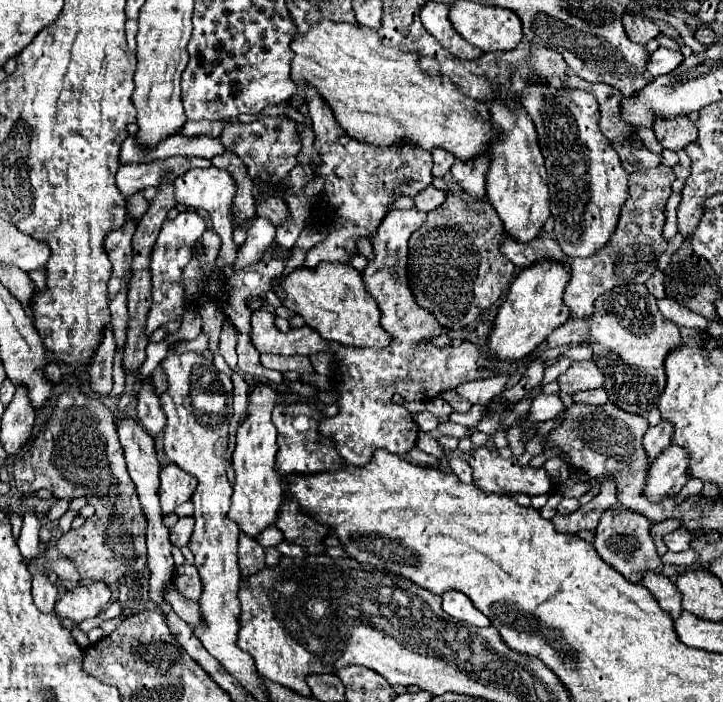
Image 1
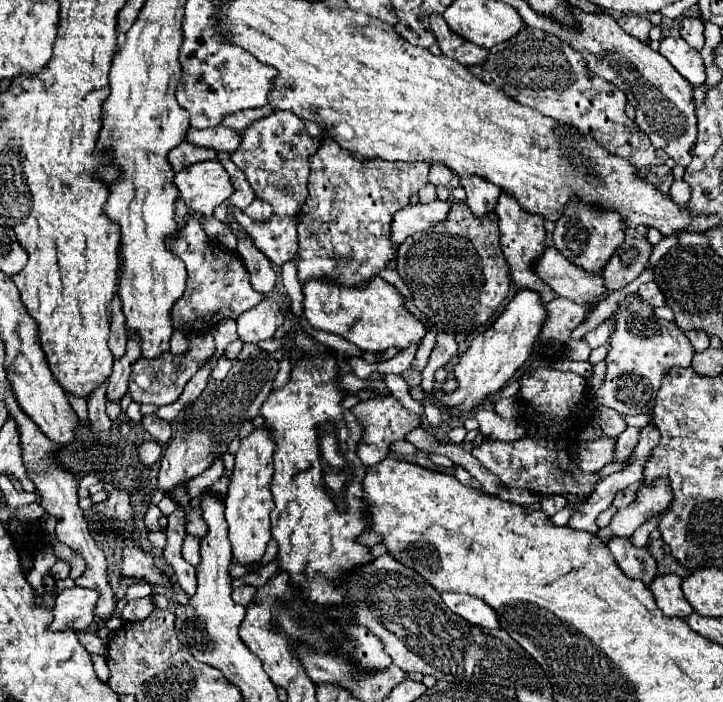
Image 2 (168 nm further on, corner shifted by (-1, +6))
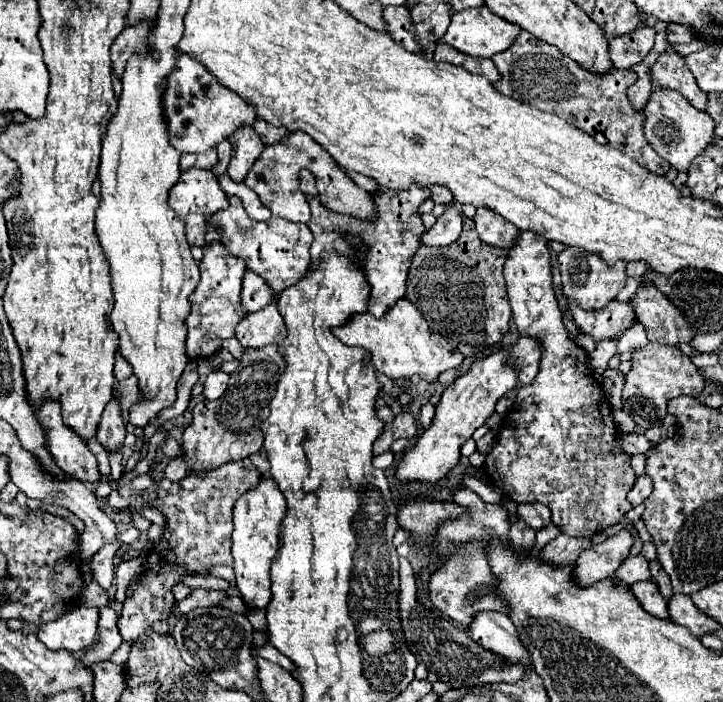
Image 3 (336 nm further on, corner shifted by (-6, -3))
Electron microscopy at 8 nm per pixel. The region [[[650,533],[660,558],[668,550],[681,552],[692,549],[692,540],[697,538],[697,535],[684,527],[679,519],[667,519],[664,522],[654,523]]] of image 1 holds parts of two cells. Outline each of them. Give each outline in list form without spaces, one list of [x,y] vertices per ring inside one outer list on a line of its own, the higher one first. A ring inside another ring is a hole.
[[[667,519],[664,522],[654,523],[652,525],[650,533],[660,558],[668,551],[667,545],[663,542],[663,537],[668,535],[668,533],[672,533],[675,529],[679,529],[681,524],[679,519]]]
[[[682,524],[680,526],[679,529],[675,529],[663,537],[663,542],[669,551],[681,552],[692,549],[692,540],[697,538],[697,535],[691,533],[687,527]]]

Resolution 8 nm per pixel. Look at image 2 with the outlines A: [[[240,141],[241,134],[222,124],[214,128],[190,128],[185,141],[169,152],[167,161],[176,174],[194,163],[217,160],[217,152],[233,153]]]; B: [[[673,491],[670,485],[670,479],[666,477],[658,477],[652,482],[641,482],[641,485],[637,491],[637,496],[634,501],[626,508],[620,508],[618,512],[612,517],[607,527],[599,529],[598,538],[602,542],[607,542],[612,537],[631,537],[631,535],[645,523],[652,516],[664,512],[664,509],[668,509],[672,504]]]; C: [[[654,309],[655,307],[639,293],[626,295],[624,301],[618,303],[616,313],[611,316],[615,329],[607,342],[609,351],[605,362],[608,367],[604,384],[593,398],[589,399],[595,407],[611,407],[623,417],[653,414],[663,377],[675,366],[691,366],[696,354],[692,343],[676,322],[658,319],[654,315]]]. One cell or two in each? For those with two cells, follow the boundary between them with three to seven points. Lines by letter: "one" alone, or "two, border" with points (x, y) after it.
A: two, border (185, 141), (198, 146), (213, 148), (217, 151)
B: one
C: one

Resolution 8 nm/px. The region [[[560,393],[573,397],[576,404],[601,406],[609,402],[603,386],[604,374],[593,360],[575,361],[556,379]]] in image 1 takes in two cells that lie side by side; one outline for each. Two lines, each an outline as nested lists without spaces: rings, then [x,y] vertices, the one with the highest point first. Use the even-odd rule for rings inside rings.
[[[573,360],[569,369],[559,375],[556,380],[560,393],[567,393],[572,396],[574,393],[602,387],[604,374],[593,360]]]
[[[598,387],[598,389],[574,393],[572,397],[574,403],[576,404],[601,406],[609,402],[609,396],[607,396],[607,392],[605,392],[604,387]]]

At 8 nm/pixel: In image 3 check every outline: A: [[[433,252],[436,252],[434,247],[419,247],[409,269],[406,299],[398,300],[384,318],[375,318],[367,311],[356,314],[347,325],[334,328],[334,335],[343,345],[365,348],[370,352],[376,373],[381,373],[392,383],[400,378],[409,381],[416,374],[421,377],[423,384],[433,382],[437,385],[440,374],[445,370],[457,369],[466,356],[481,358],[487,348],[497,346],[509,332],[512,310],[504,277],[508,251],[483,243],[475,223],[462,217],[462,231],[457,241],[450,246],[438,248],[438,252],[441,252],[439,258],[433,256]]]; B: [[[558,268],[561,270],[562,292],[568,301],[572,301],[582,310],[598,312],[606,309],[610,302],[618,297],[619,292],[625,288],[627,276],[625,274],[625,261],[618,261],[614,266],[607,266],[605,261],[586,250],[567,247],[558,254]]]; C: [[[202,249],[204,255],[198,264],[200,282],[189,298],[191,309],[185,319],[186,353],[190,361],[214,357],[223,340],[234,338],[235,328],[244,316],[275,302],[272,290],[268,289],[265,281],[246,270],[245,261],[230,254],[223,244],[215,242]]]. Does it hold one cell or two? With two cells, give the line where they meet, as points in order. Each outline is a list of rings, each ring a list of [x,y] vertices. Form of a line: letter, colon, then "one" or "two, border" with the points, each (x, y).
A: two, border (405, 299), (414, 306), (434, 331), (454, 345), (465, 356)
B: one
C: two, border (246, 270), (241, 280), (239, 294), (239, 310), (244, 315)

